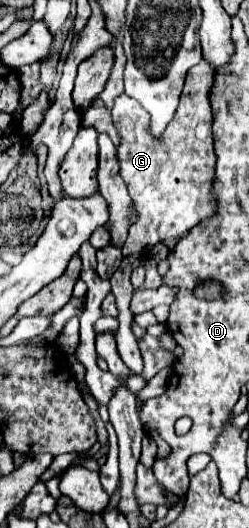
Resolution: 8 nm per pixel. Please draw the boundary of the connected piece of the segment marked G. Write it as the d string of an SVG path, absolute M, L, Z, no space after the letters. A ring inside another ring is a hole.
M201 61L189 69L179 109L159 139L151 135L149 115L137 101L129 99L127 95L115 99L111 115L117 135L121 137L117 147L117 161L121 167L119 175L127 185L137 213L137 221L133 227L129 227L127 245L121 249L123 255L137 251L147 253L157 243L179 239L201 219L213 215L215 203L211 201L209 191L215 175L215 153L209 89L211 67Z

